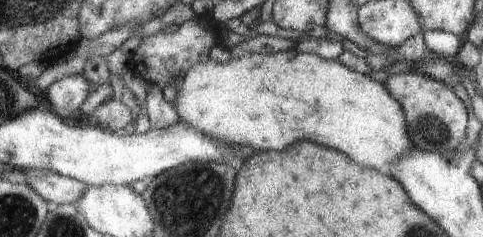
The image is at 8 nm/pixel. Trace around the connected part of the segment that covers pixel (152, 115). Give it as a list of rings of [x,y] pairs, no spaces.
[[[148,83],[145,93],[145,109],[150,129],[161,129],[172,125],[177,121],[177,115],[173,111],[173,107],[167,101],[166,93],[159,85]]]

